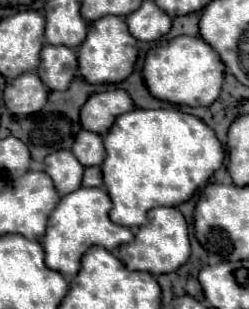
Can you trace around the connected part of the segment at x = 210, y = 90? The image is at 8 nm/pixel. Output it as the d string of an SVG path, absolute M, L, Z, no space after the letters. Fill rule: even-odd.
M181 35L167 41L165 45L153 47L147 53L143 67L143 77L153 97L173 105L189 105L189 107L211 105L221 93L223 73L225 65L219 59L219 55L211 49L211 45L207 45L201 37L189 35Z

